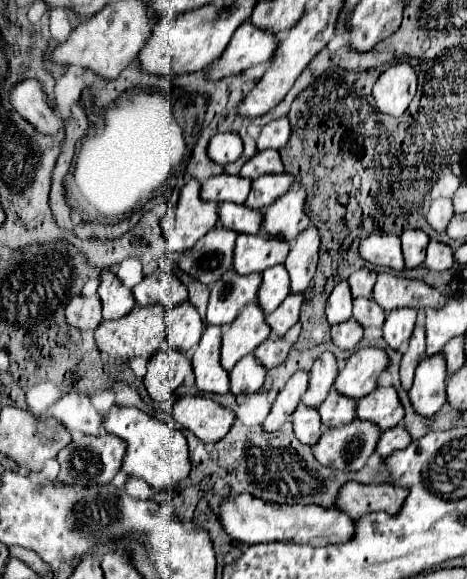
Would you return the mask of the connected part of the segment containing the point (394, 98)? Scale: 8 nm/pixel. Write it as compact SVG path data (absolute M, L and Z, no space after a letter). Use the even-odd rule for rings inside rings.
M397 61L385 69L373 85L373 99L381 113L403 115L417 87L417 71L409 61Z

